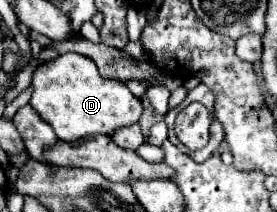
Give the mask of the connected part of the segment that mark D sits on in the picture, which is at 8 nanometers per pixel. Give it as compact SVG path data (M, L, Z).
M64 53L64 55L58 55L56 59L52 61L44 61L44 63L38 63L34 67L34 73L32 73L32 97L30 97L30 105L34 107L34 111L48 123L52 125L54 133L58 135L60 141L78 141L82 137L90 137L90 135L110 135L114 129L118 127L124 127L124 125L132 125L136 123L140 117L142 117L142 101L138 97L134 97L130 93L130 89L126 87L124 81L118 81L118 79L104 79L96 65L80 55L80 53Z

